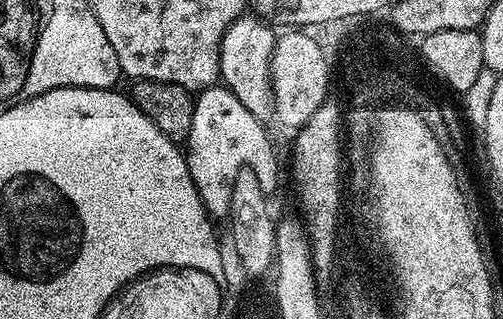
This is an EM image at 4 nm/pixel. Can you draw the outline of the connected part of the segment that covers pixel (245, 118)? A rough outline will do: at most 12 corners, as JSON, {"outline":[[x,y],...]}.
{"outline":[[225,86],[195,96],[185,155],[212,218],[243,168],[279,188],[279,156]]}

